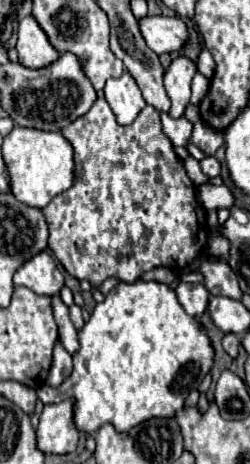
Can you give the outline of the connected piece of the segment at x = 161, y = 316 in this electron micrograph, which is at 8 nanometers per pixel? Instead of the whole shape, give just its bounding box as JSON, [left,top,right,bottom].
[36,282,214,434]

